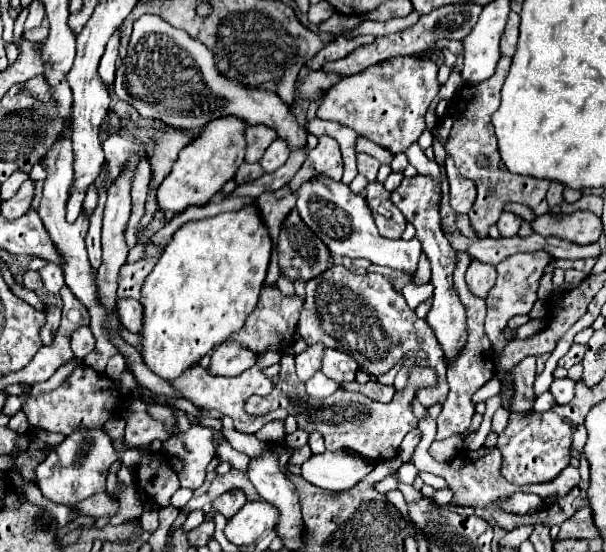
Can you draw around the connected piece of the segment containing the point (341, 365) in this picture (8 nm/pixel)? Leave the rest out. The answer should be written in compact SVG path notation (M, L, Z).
M325 348L321 372L327 374L331 380L335 380L339 384L355 380L357 368L359 368L359 364L345 352L337 352L335 348Z

